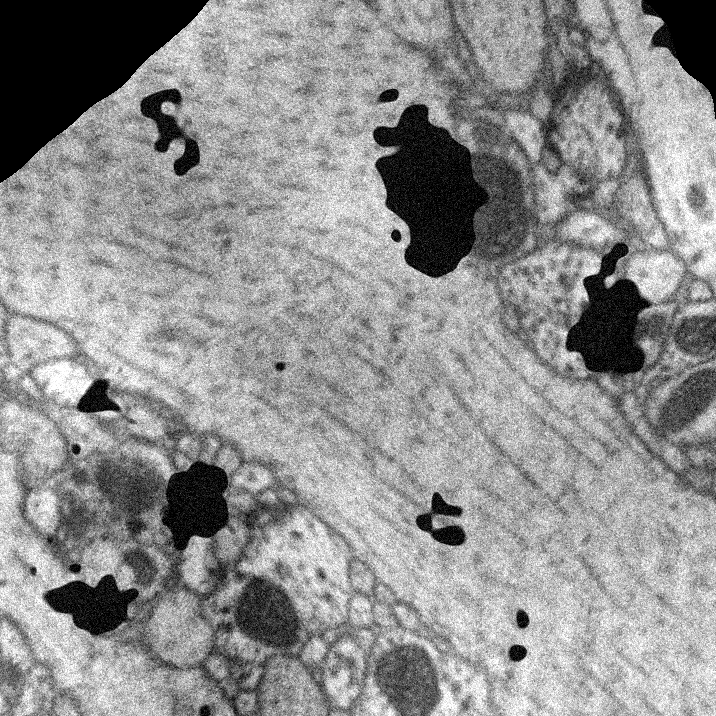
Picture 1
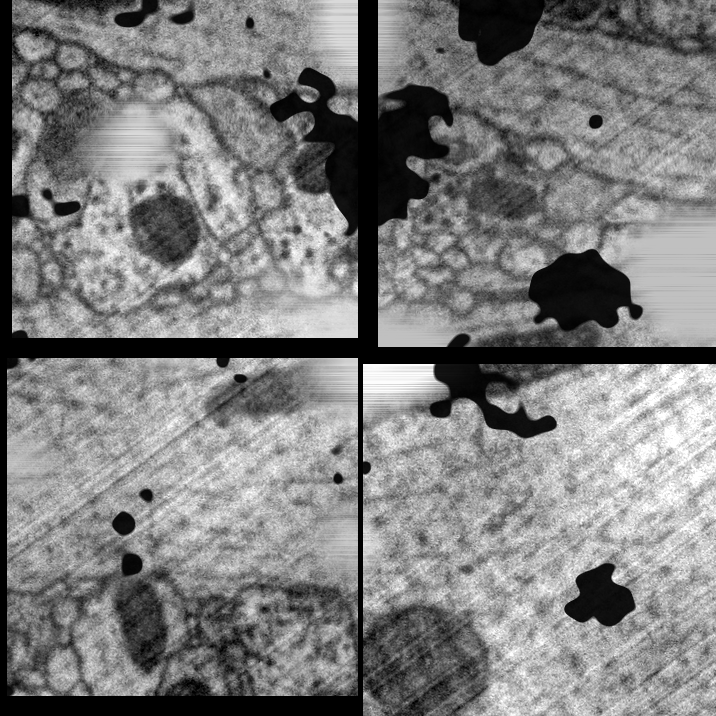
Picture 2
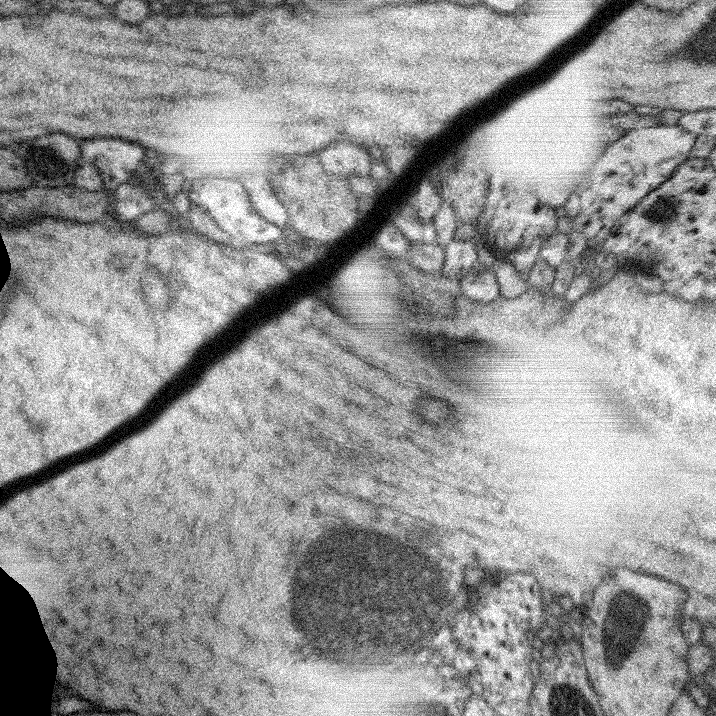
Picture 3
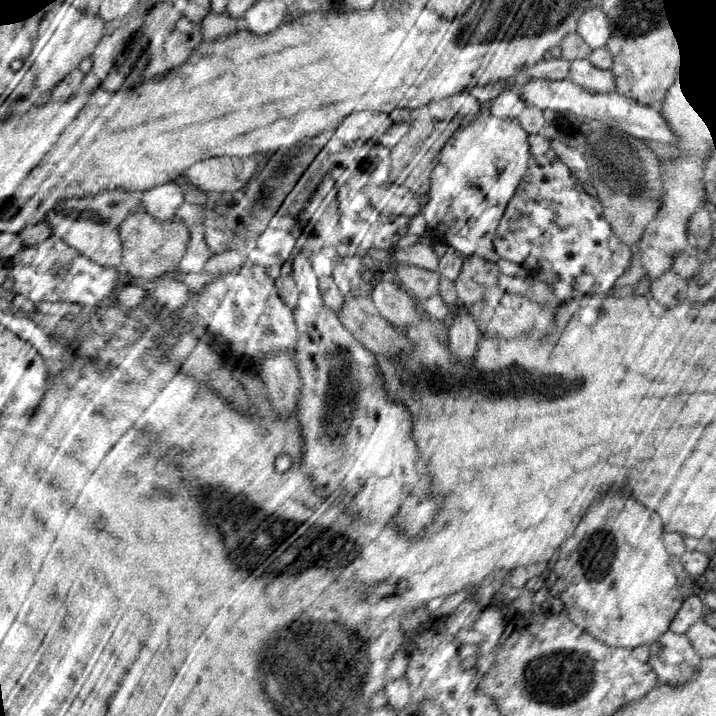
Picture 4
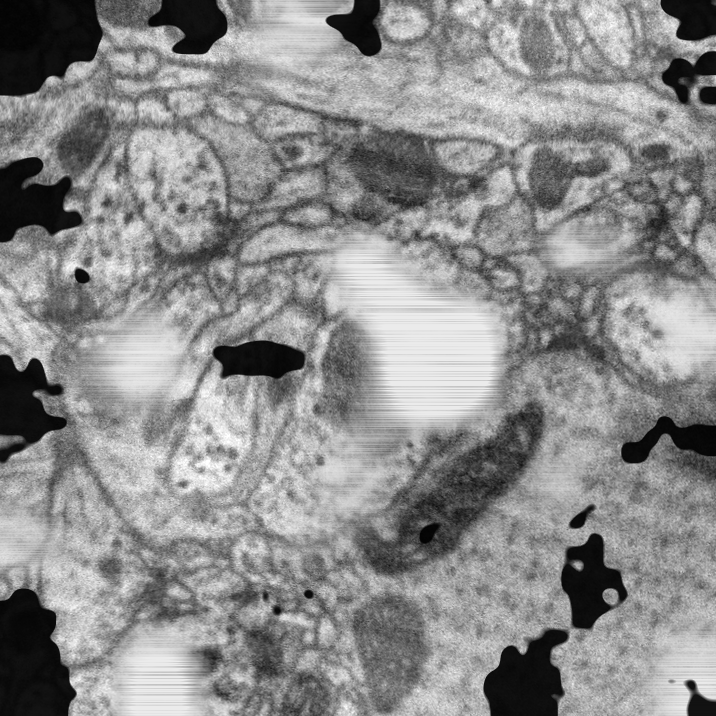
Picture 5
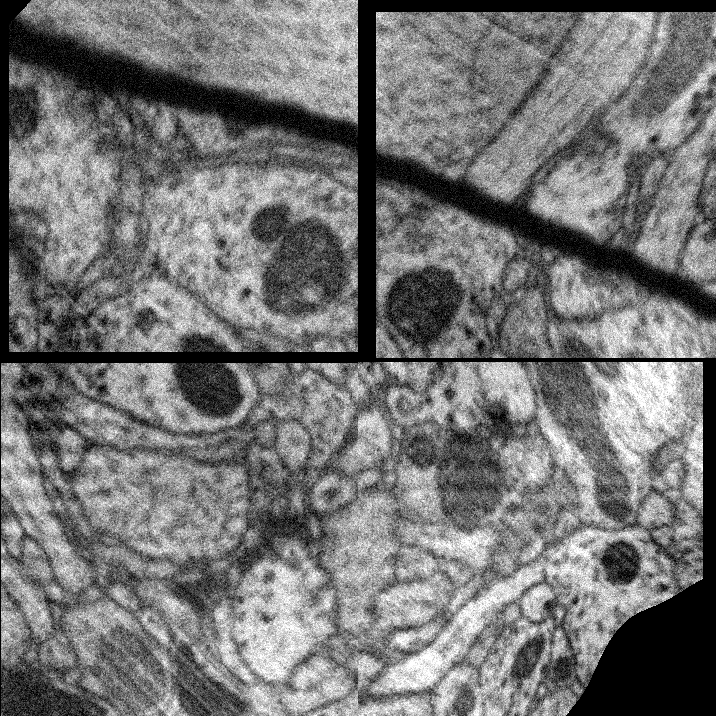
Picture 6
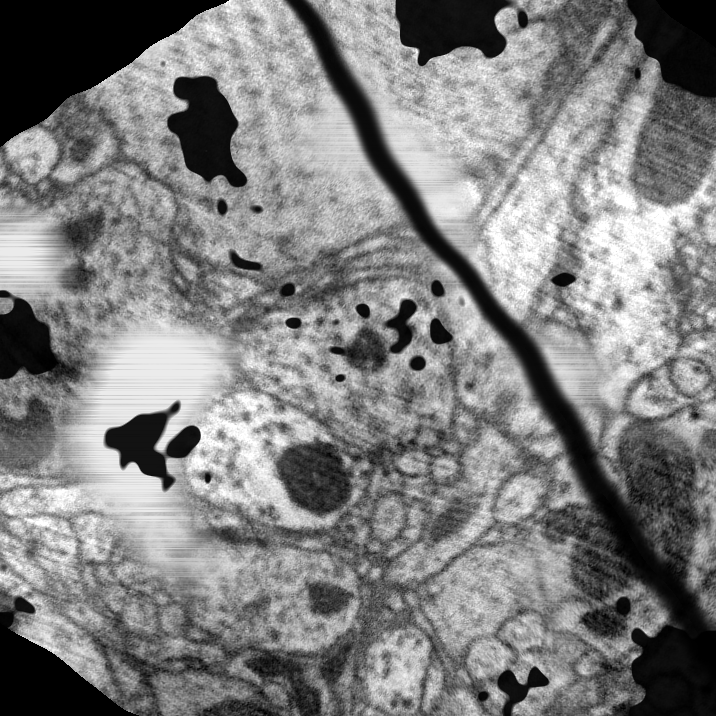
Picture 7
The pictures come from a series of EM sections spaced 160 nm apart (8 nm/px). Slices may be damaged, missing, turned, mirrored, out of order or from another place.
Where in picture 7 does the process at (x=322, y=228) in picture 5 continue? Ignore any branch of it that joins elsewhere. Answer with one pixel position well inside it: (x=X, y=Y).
(x=522, y=495)

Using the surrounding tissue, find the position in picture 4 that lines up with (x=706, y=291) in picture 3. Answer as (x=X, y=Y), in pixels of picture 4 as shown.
(x=603, y=279)

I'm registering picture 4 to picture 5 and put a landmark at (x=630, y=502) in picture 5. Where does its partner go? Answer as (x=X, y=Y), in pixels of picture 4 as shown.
(x=81, y=535)

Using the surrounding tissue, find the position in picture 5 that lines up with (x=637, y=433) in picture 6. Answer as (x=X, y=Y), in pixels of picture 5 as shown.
(x=584, y=114)

